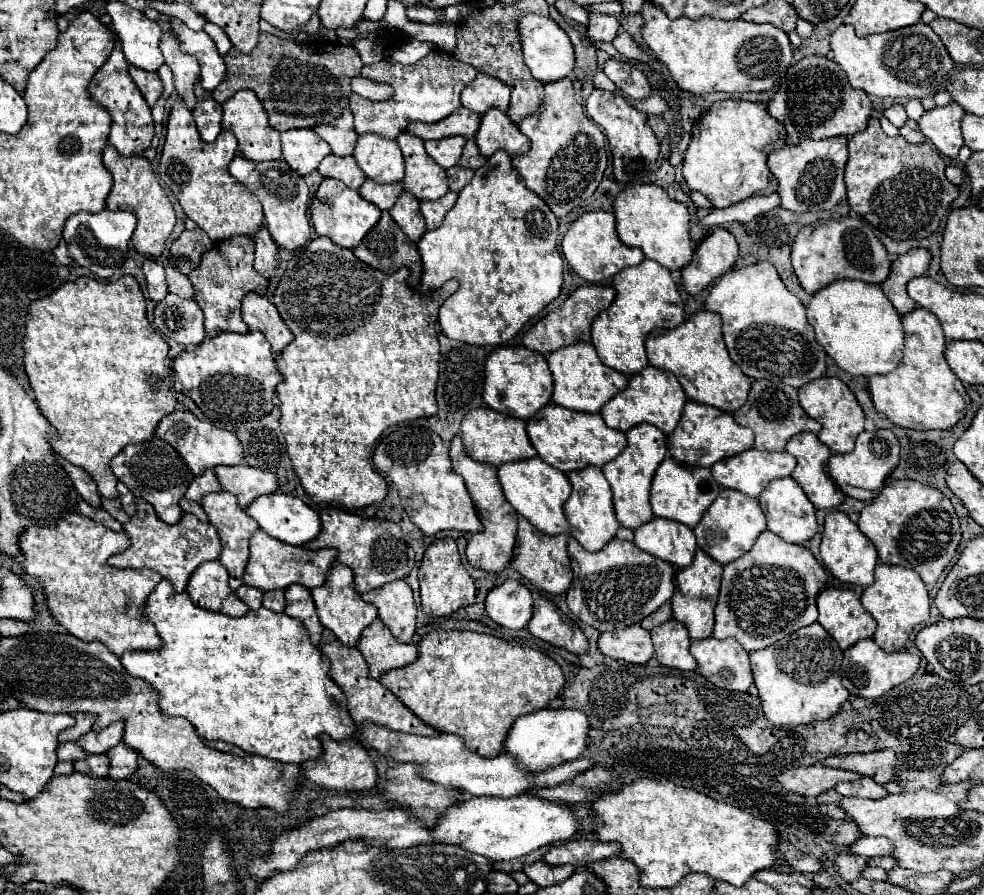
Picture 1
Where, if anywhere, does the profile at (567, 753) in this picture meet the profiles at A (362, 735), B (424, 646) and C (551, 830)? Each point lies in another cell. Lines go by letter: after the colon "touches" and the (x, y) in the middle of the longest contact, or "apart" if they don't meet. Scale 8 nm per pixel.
A: touches (540, 771)
B: touches (514, 722)
C: apart

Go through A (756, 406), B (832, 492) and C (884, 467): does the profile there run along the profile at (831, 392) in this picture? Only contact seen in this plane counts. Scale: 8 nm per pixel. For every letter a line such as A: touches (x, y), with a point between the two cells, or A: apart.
A: touches (808, 414)
B: touches (824, 443)
C: touches (852, 449)

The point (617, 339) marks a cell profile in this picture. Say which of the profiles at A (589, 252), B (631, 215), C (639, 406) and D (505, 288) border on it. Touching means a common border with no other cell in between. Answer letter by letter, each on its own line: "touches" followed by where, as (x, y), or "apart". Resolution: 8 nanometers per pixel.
A: touches (628, 266)
B: touches (659, 263)
C: touches (638, 372)
D: apart

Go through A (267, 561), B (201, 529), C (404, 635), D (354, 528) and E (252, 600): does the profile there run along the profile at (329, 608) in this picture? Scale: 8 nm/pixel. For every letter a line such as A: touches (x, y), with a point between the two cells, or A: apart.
A: touches (326, 577)
B: apart
C: touches (370, 604)
D: touches (352, 575)
E: apart

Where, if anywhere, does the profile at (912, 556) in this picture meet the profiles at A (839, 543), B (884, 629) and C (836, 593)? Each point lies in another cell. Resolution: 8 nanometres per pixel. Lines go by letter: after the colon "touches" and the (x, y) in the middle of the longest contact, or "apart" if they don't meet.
A: touches (870, 540)
B: touches (908, 568)
C: apart

